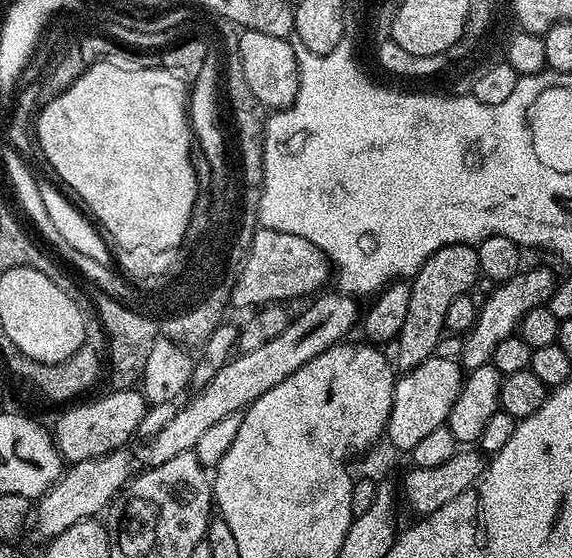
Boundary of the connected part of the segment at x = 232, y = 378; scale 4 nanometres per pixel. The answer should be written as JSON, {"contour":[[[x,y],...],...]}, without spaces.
{"contour":[[[322,292],[313,299],[314,302],[299,318],[295,317],[276,340],[268,344],[263,344],[261,348],[256,348],[247,354],[239,353],[231,357],[230,363],[200,391],[197,391],[191,402],[183,401],[179,405],[176,416],[160,428],[160,432],[149,435],[142,446],[142,458],[146,461],[147,467],[164,464],[164,460],[172,460],[180,452],[188,452],[194,449],[196,440],[207,428],[212,428],[212,424],[217,424],[219,420],[224,420],[224,416],[232,416],[232,412],[237,410],[245,411],[247,406],[251,406],[268,388],[276,388],[280,380],[288,380],[292,372],[304,368],[308,360],[320,356],[328,348],[338,345],[347,337],[350,329],[357,327],[360,322],[360,310],[358,314],[359,299],[354,296],[347,296],[341,292],[326,294]]]}

